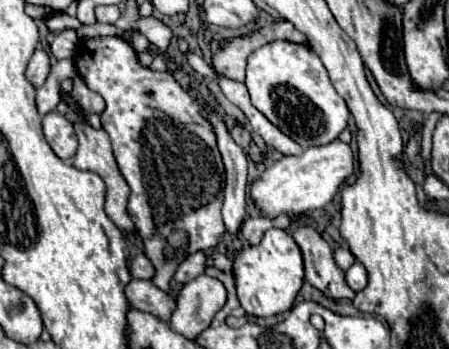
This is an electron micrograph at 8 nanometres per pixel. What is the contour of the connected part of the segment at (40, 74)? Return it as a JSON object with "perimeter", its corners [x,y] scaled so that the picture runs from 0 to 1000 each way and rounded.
{"perimeter":[[[76,146],[76,158],[62,175],[62,192],[58,192],[58,226],[76,249],[89,249],[102,232],[107,203],[111,203],[111,175],[107,175],[102,146]]]}

